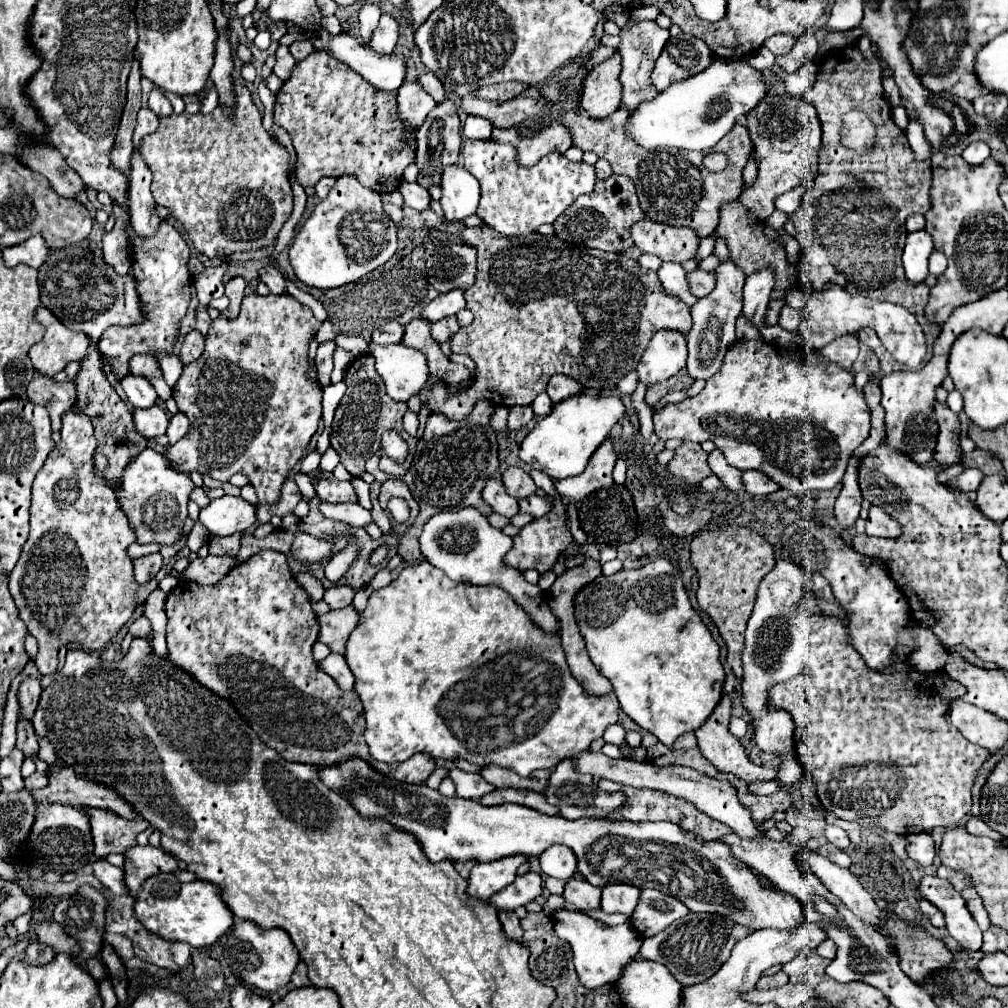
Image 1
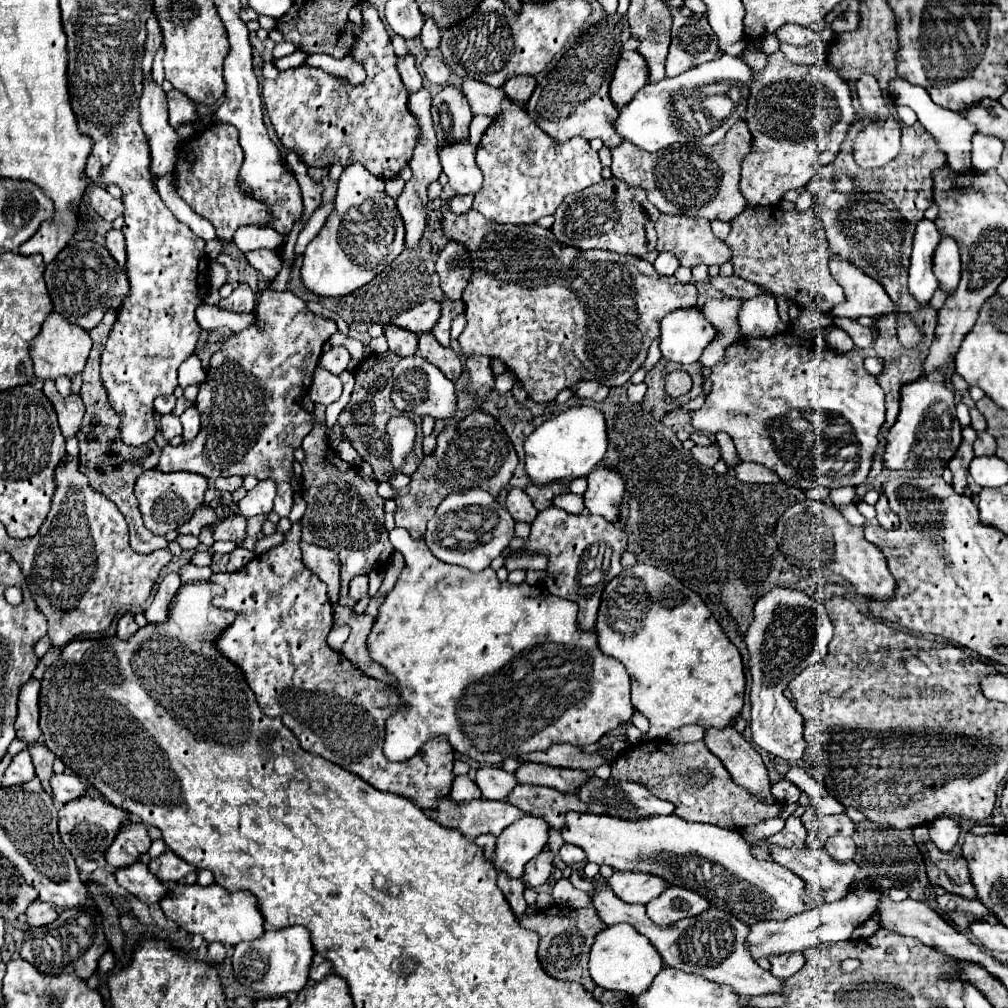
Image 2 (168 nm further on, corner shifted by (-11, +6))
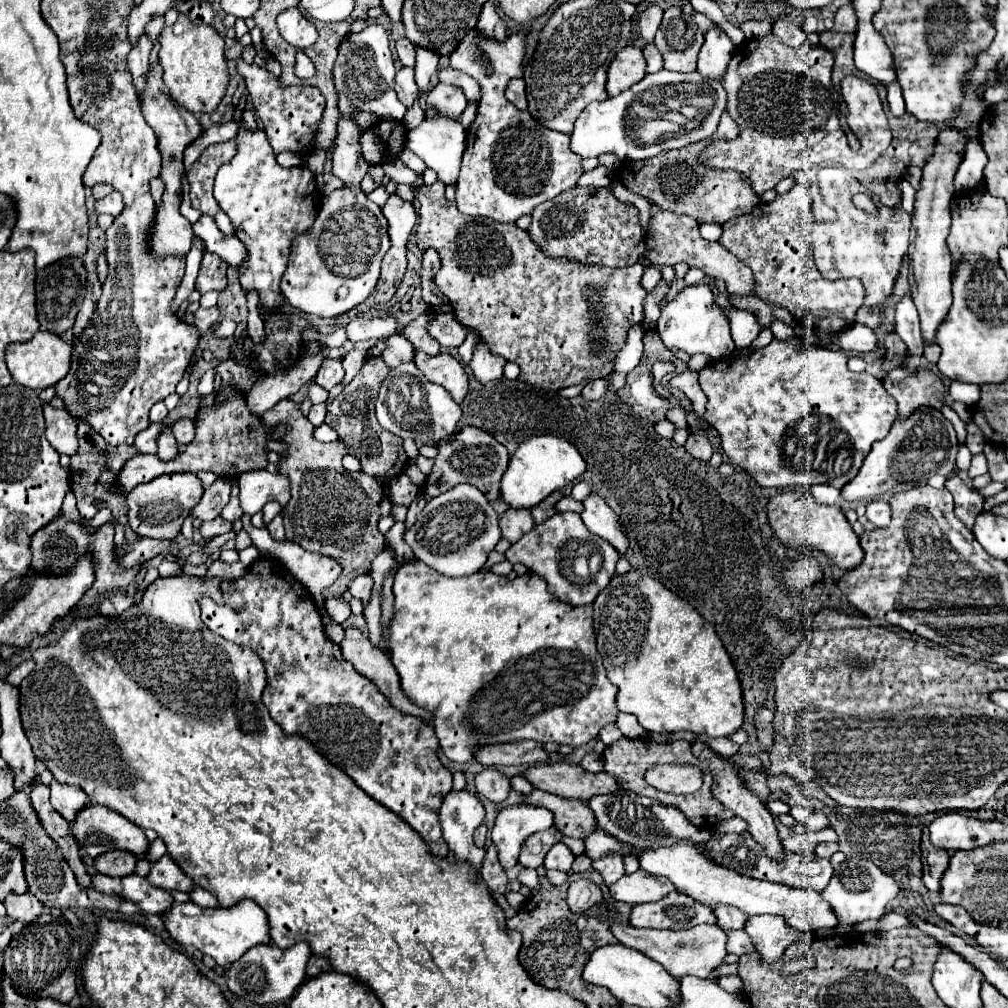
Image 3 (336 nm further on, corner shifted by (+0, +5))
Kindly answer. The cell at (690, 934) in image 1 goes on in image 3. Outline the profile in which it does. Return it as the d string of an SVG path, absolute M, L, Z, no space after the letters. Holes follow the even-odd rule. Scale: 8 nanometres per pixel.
M610 923L610 931L614 933L614 937L640 951L646 953L650 959L658 961L670 975L674 977L684 977L684 975L696 975L700 979L710 977L710 973L720 967L728 955L726 951L726 943L728 943L728 935L718 927L718 925L696 925L692 929L682 929L682 931L674 931L674 929L638 929L632 927L630 923Z

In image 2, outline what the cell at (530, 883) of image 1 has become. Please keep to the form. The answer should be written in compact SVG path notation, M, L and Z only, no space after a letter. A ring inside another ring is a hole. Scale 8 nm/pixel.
M547 850L547 852L541 852L539 856L535 856L535 860L531 860L525 868L525 874L523 874L523 882L531 888L537 888L541 884L547 882L547 878L551 876L553 872L553 852Z

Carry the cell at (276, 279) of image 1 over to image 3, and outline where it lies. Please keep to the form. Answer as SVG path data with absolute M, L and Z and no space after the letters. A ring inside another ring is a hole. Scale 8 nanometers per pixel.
M202 215L196 223L194 223L194 235L198 235L204 245L206 251L216 253L218 257L222 257L222 261L226 261L232 267L240 267L244 263L244 259L248 257L246 245L238 239L238 237L228 237L224 235L212 217Z

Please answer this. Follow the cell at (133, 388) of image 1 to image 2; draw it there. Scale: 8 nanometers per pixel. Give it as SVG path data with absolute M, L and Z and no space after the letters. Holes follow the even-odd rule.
M159 396L155 400L155 411L161 415L171 413L175 408L175 402L177 402L175 396Z

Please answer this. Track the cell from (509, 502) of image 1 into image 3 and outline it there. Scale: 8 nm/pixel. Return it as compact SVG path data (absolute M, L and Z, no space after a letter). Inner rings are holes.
M508 507L504 515L500 517L500 529L502 537L506 537L510 543L516 543L524 533L528 533L534 527L534 519L528 509L514 509Z

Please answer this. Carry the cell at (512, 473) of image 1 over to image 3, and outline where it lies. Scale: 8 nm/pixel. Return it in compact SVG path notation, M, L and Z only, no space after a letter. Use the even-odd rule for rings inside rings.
M554 491L554 493L550 493L550 497L546 497L540 505L534 505L534 507L530 509L534 521L540 523L540 521L546 521L548 517L552 517L552 515L556 513L556 511L554 511L554 505L556 505L556 501L558 501L560 497L562 497L562 493L560 493L560 491Z

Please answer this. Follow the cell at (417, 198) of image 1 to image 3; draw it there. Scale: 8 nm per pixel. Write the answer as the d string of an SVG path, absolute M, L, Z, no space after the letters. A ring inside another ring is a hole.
M398 158L390 161L390 163L384 163L382 167L385 174L398 184L412 185L418 178L418 175L406 167Z

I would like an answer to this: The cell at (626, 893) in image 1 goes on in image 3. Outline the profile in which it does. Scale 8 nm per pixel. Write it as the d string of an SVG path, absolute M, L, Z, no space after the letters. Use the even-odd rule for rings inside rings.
M638 869L632 875L620 877L608 889L610 889L612 899L624 901L628 905L638 905L638 903L658 901L664 895L668 895L670 891L674 891L676 887L668 879L662 879L662 877L656 877L656 875L650 875L650 873L644 873L642 869Z

